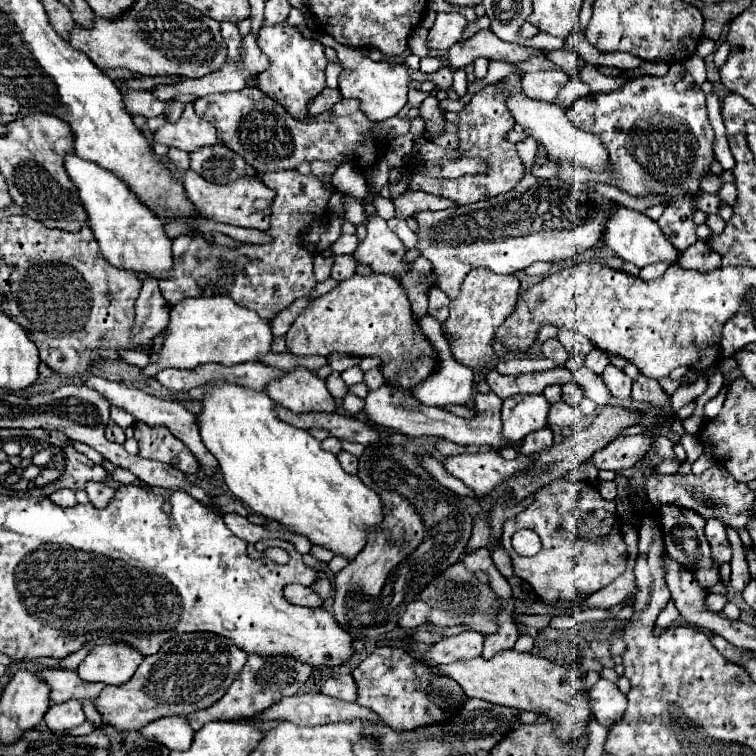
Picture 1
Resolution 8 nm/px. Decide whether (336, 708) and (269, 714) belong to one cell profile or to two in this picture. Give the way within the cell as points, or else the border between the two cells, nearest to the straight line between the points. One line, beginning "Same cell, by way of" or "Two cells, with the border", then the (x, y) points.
Same cell, by way of (314, 703)

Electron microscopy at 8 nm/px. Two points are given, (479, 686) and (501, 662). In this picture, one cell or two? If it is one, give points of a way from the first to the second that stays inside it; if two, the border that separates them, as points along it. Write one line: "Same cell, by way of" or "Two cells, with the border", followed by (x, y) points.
Same cell, by way of (485, 671)

